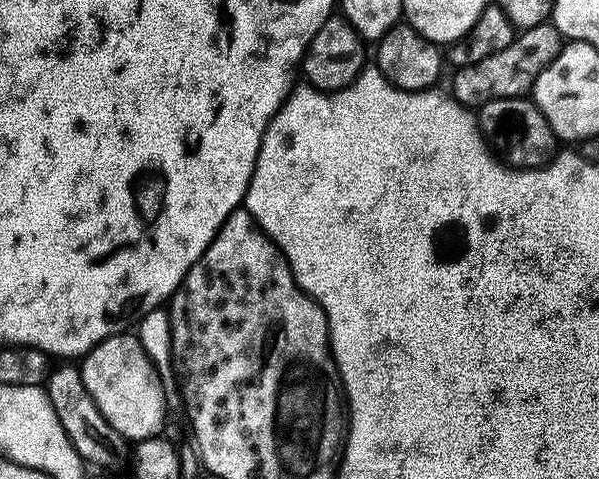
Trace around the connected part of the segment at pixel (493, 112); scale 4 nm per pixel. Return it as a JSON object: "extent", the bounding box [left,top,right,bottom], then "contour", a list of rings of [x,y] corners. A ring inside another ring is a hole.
{"extent":[478,97,558,169],"contour":[[[498,97],[494,101],[483,102],[478,109],[478,120],[481,133],[490,137],[492,133],[495,152],[503,155],[507,164],[517,169],[539,169],[547,165],[558,152],[556,132],[550,127],[546,115],[542,115],[535,100]]]}

